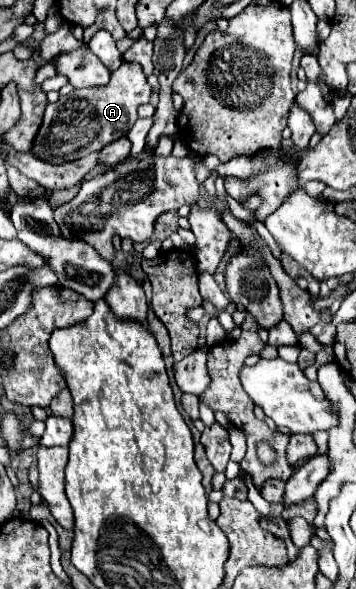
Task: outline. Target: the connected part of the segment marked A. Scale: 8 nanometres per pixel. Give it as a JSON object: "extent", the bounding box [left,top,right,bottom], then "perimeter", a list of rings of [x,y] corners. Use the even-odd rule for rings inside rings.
{"extent":[31,62,151,164],"perimeter":[[[123,62],[119,70],[111,74],[109,84],[73,90],[67,96],[61,96],[55,104],[49,104],[31,146],[31,154],[49,164],[63,164],[85,158],[91,152],[99,152],[113,140],[127,136],[131,124],[137,120],[137,108],[147,104],[151,96],[151,86],[139,64]]]}

